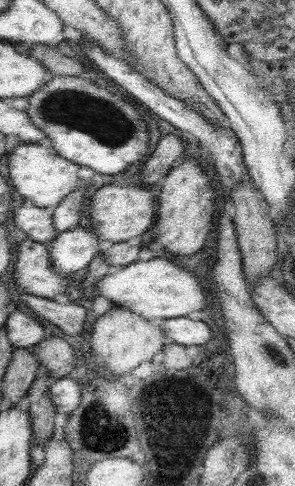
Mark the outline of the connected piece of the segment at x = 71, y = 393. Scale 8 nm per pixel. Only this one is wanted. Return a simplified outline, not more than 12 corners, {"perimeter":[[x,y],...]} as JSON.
{"perimeter":[[71,375],[50,384],[52,428],[61,436],[67,416],[79,405]]}

